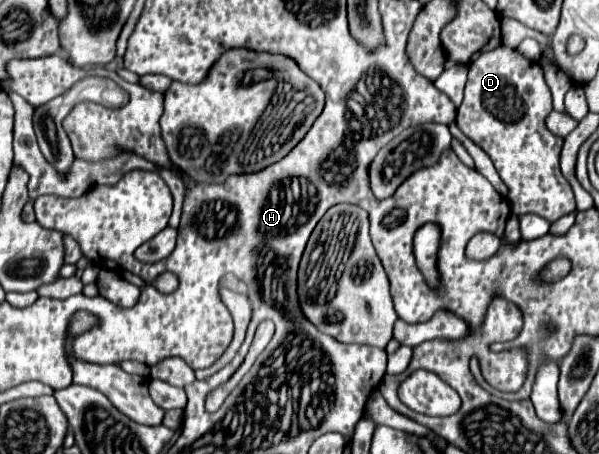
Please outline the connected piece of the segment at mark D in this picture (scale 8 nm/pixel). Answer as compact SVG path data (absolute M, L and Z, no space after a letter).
M500 45L492 51L482 53L470 65L464 101L458 107L456 125L470 141L482 147L486 155L492 159L500 179L508 187L508 203L512 213L516 215L536 213L540 217L546 217L548 221L558 221L562 215L576 211L576 201L570 183L564 179L560 171L560 151L564 139L546 129L546 117L550 111L552 111L552 93L544 81L544 73L538 67L538 63L526 59L516 49Z

